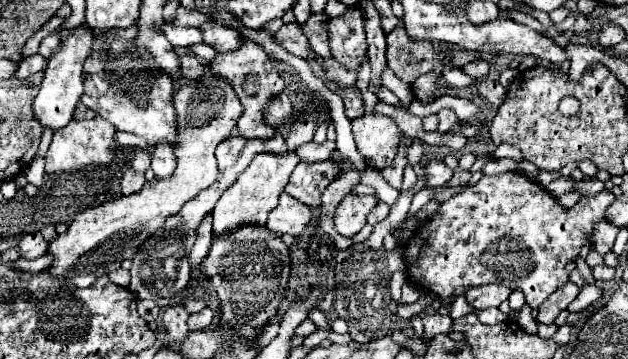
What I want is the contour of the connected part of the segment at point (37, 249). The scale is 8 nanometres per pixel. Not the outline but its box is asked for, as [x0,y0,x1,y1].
[18,232,48,260]

